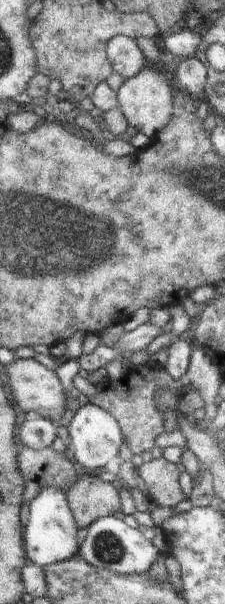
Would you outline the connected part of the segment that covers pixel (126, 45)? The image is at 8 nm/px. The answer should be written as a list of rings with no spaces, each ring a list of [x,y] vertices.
[[[116,35],[106,45],[106,55],[112,69],[118,75],[131,78],[138,75],[145,67],[146,58],[136,43],[128,35]]]

